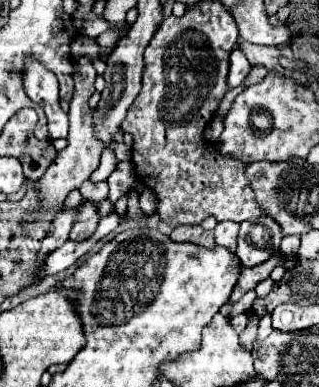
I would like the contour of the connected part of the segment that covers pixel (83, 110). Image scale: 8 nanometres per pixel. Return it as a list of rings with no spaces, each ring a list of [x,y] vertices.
[[[86,57],[76,59],[76,73],[74,73],[74,85],[76,85],[76,93],[74,99],[70,103],[70,133],[66,137],[68,147],[62,149],[58,153],[58,157],[52,161],[52,165],[46,169],[46,173],[36,179],[36,197],[38,197],[38,209],[36,213],[58,213],[64,207],[64,201],[68,197],[68,193],[72,189],[78,189],[82,185],[82,181],[86,181],[98,167],[100,163],[100,153],[102,149],[110,148],[115,152],[117,161],[129,161],[132,157],[131,148],[124,143],[112,142],[112,145],[104,145],[94,137],[94,129],[92,129],[92,117],[90,117],[90,97],[94,93],[94,79],[96,79],[96,69],[92,67],[92,63]]]

